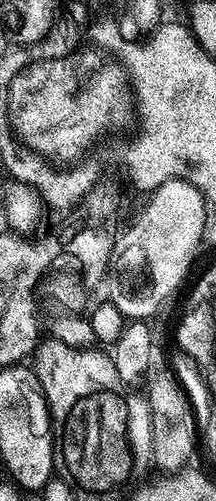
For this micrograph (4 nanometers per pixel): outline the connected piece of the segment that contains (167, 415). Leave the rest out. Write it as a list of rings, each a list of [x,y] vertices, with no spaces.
[[[158,359],[155,366],[156,369],[159,368],[159,374],[152,380],[149,391],[147,391],[151,428],[153,429],[152,465],[158,466],[158,471],[176,474],[178,470],[186,469],[192,463],[189,461],[199,454],[196,412],[189,403],[189,398],[174,374],[168,359]]]

